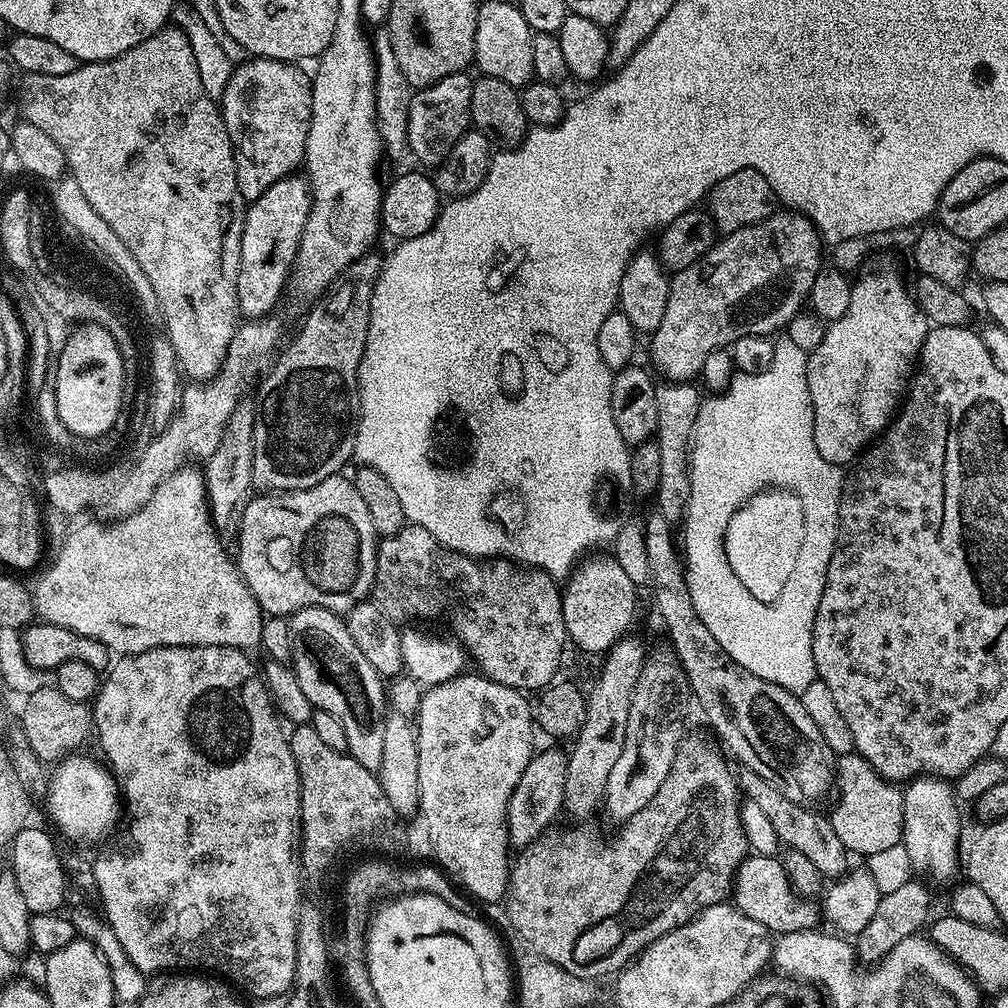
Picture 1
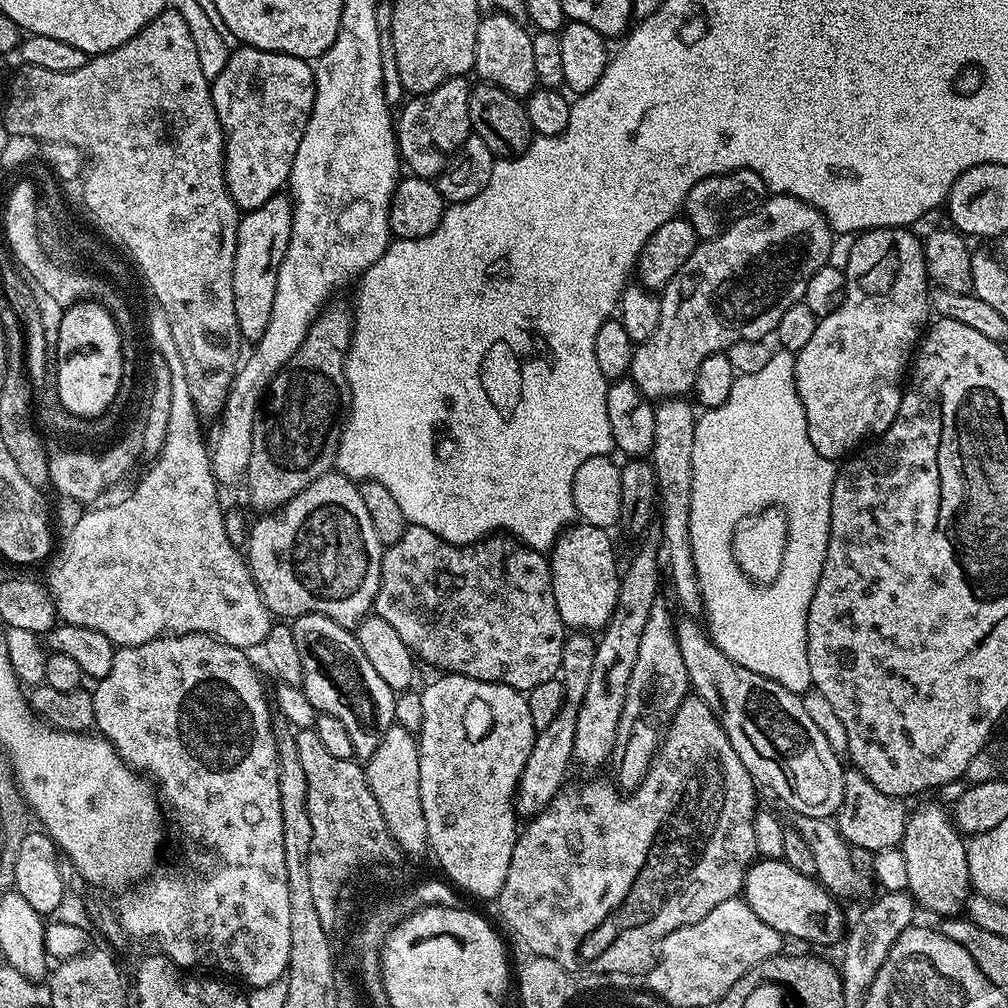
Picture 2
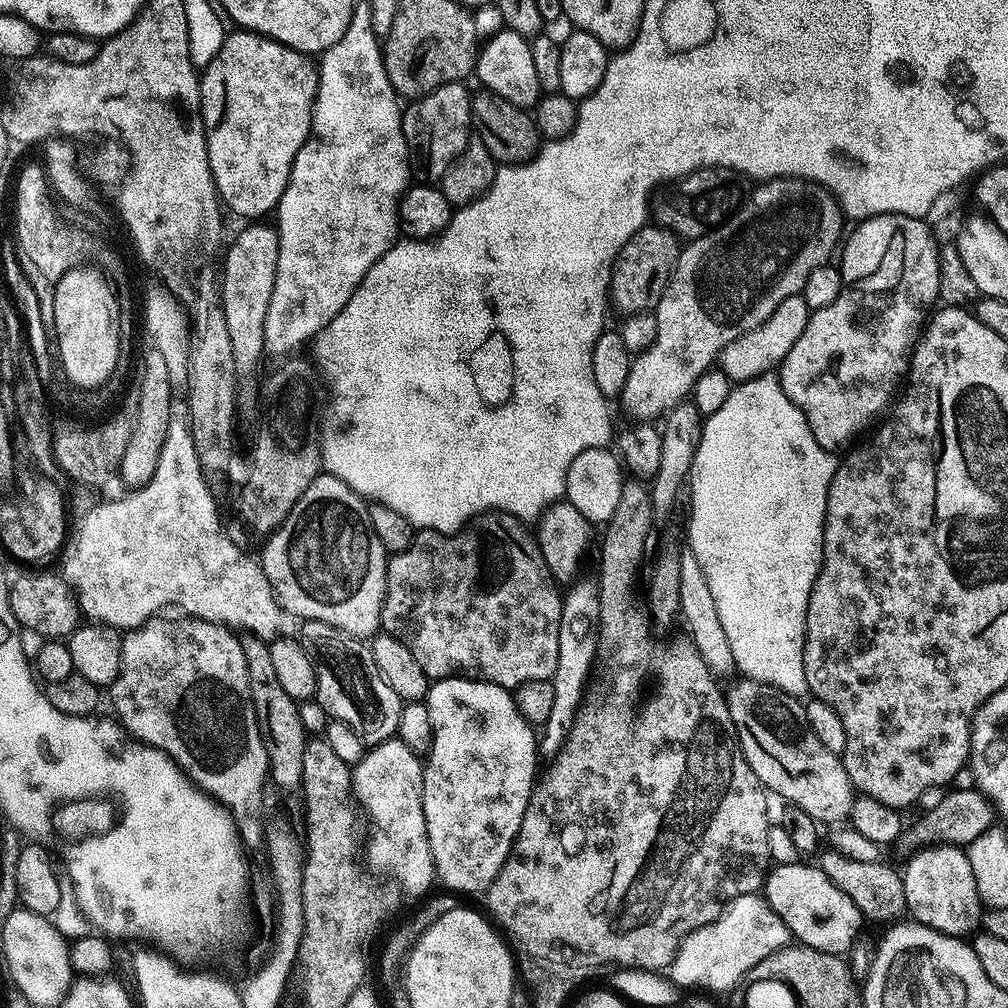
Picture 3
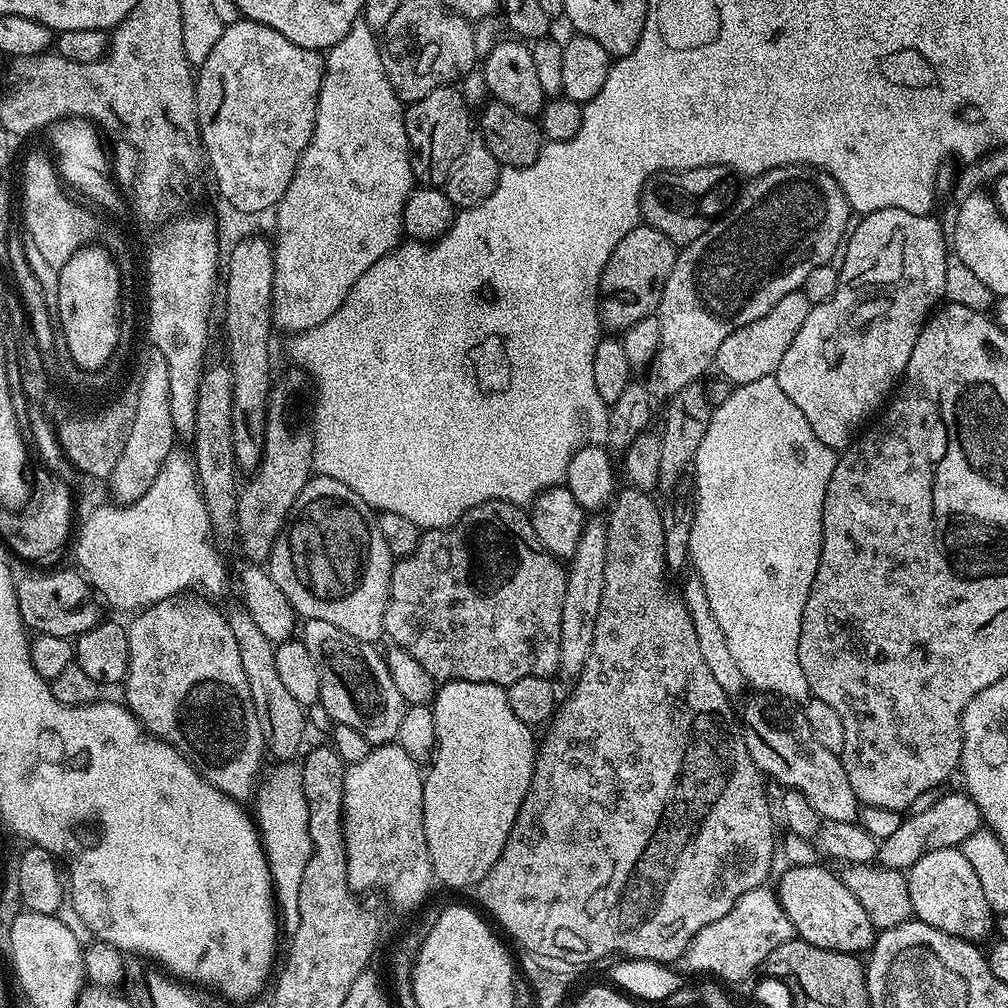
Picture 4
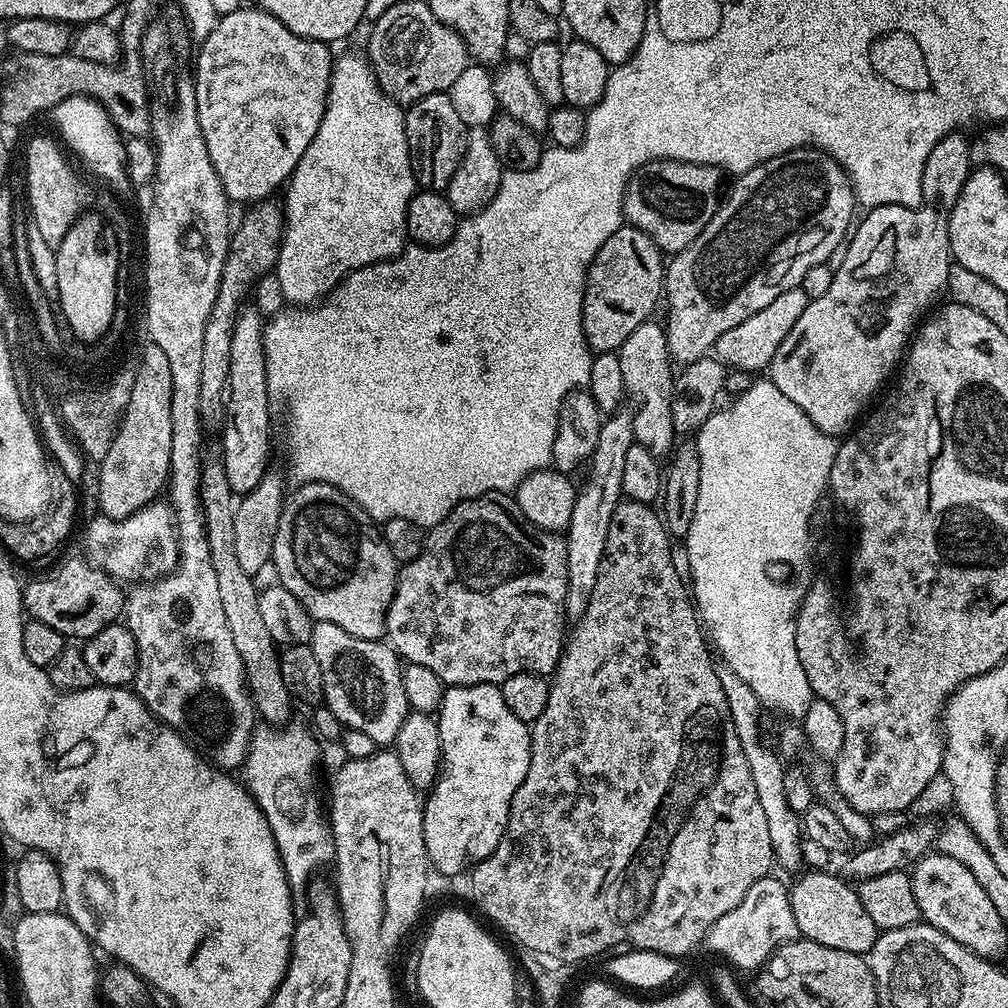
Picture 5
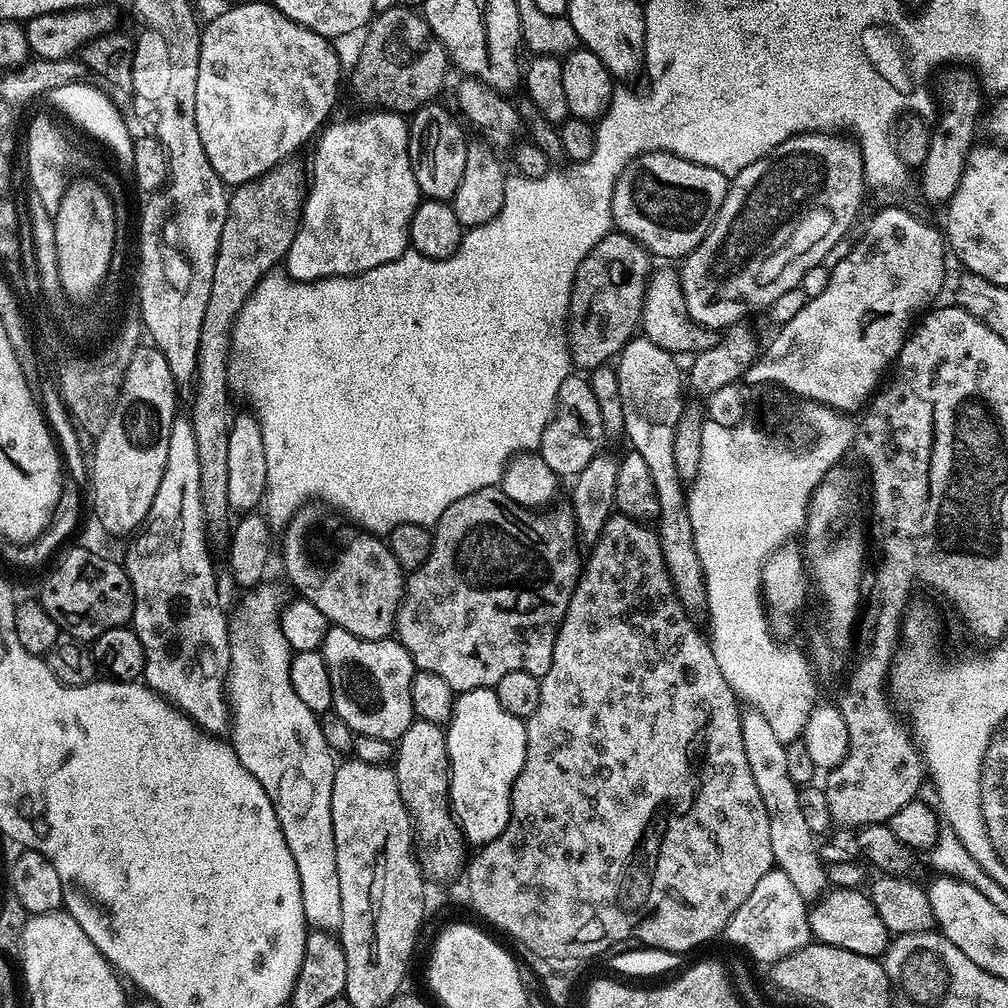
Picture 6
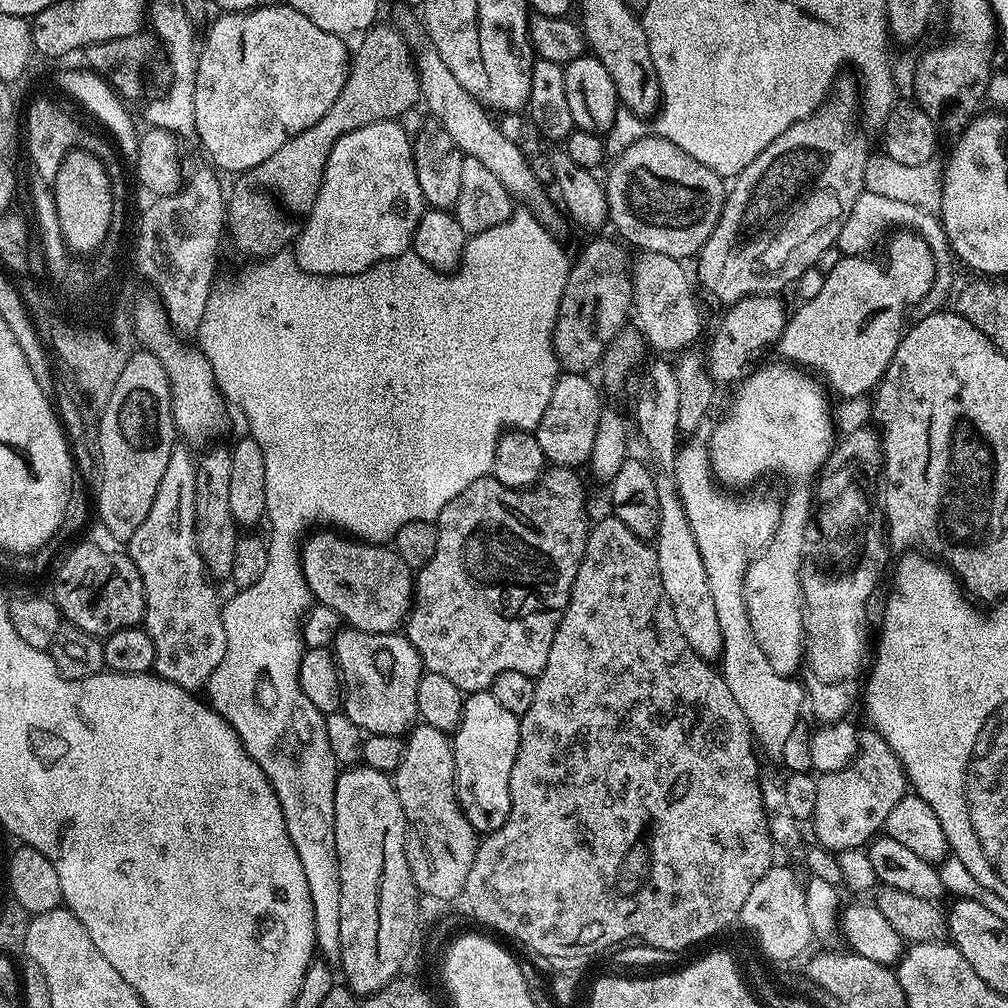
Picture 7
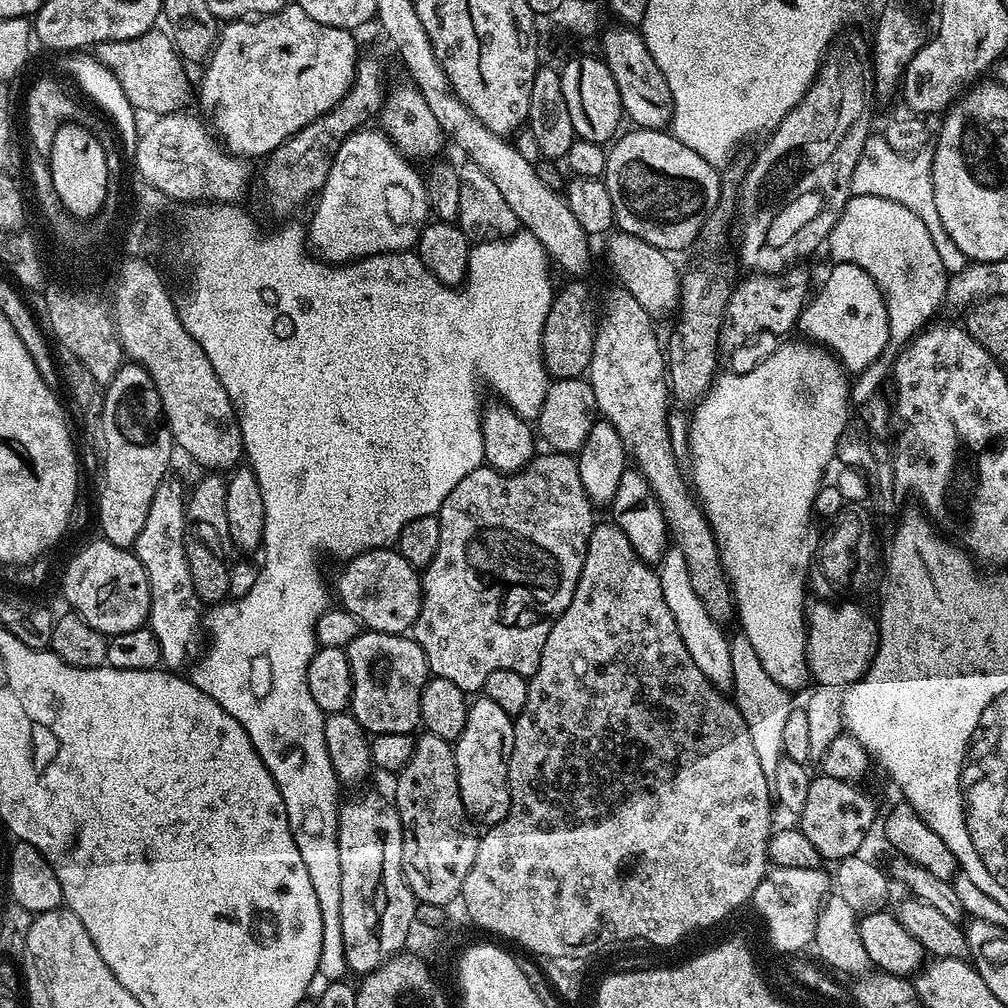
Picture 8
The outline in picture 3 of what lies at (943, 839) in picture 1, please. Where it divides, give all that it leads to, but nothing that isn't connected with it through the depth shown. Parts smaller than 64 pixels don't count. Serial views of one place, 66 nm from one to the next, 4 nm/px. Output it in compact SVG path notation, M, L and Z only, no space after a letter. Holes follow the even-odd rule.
M940 842L935 846L921 847L909 856L912 857L908 865L902 868L907 915L915 923L947 936L963 937L975 933L982 924L982 901L974 882L974 870L970 870L967 851L963 847Z

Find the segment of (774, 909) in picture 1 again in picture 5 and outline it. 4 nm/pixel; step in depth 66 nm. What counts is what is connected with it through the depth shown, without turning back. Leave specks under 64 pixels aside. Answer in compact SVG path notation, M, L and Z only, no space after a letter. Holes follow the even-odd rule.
M808 872L797 878L796 885L791 885L788 894L794 910L794 922L798 922L800 936L805 940L834 946L834 950L867 954L874 946L878 930L862 906L859 891L847 879L837 876L828 872Z

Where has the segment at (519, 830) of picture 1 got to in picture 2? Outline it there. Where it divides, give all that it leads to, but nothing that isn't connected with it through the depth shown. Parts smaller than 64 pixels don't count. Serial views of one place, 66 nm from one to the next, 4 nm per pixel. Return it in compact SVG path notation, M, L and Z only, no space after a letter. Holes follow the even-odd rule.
M571 633L564 641L559 679L563 682L564 702L558 714L548 727L541 729L531 748L516 795L516 812L524 820L535 818L551 802L565 785L566 774L572 766L574 731L577 730L577 716L581 702L593 674L595 639L587 633Z

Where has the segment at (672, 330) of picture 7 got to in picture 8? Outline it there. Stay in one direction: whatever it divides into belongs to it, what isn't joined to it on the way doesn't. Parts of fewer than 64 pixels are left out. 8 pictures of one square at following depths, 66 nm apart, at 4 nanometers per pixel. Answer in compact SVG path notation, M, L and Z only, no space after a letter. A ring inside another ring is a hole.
M622 231L613 233L608 239L606 254L608 262L615 274L618 276L625 291L634 294L638 304L654 318L673 314L681 305L680 283L682 276L672 262L673 257L664 251L658 250L642 238L635 238L634 235Z

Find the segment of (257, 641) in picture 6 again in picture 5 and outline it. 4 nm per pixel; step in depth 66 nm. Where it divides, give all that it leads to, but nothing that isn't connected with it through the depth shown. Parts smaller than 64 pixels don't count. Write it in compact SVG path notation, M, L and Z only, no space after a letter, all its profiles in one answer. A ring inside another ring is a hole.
M272 726L257 727L252 733L248 757L242 765L246 787L256 799L256 805L262 810L274 834L288 885L296 898L300 898L303 892L305 895L306 889L313 883L312 875L323 864L331 865L336 858L330 824L322 815L320 792L316 789L316 767L320 764L322 744L305 728L280 732L284 730L277 730Z

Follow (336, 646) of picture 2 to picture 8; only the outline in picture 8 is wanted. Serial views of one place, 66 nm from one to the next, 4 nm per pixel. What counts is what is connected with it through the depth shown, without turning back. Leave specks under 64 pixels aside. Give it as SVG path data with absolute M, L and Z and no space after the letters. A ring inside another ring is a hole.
M362 630L348 643L346 651L352 675L351 716L364 727L365 732L372 736L415 733L421 727L420 695L430 679L428 659L422 646L418 646L418 642L408 634L395 636L385 632Z

